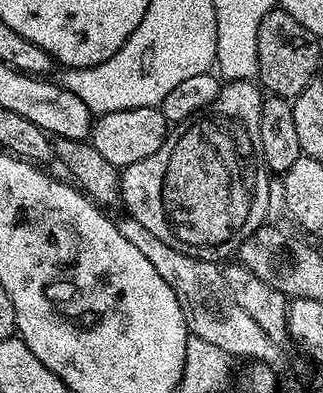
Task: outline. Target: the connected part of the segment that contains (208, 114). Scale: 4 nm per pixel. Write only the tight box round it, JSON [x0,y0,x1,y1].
[120,81,270,263]

